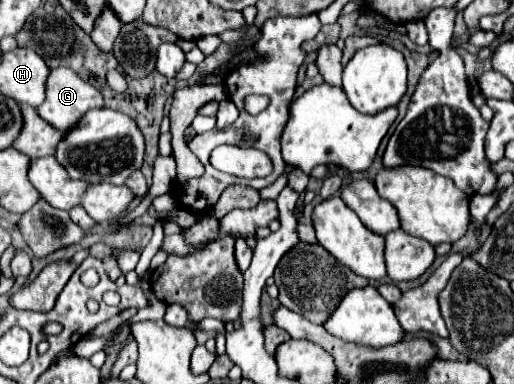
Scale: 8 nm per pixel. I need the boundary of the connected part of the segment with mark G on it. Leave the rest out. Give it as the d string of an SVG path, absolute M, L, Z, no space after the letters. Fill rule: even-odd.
M56 67L46 79L46 99L38 107L40 117L58 131L76 125L84 111L104 107L102 93L80 79L72 69Z

